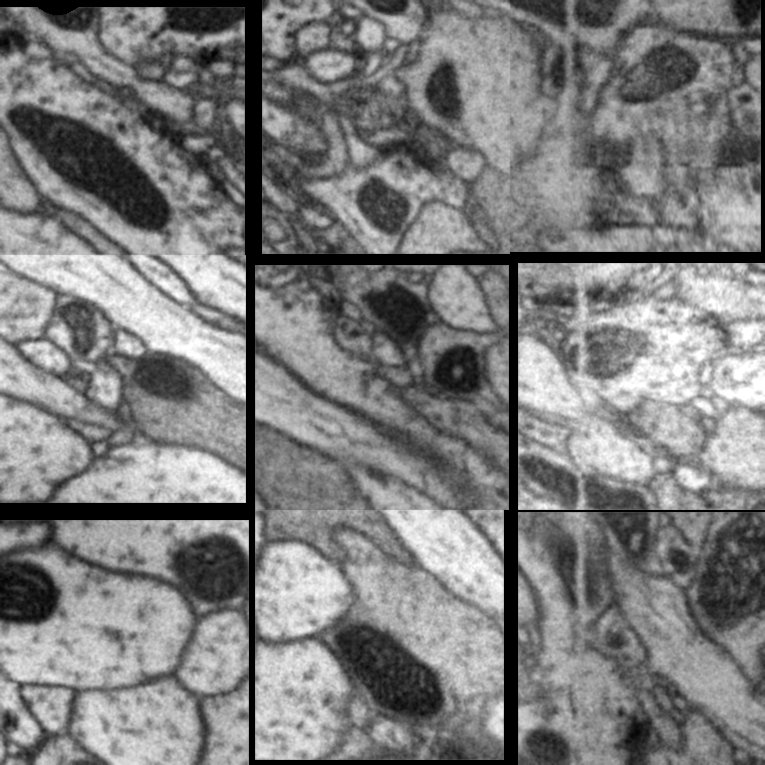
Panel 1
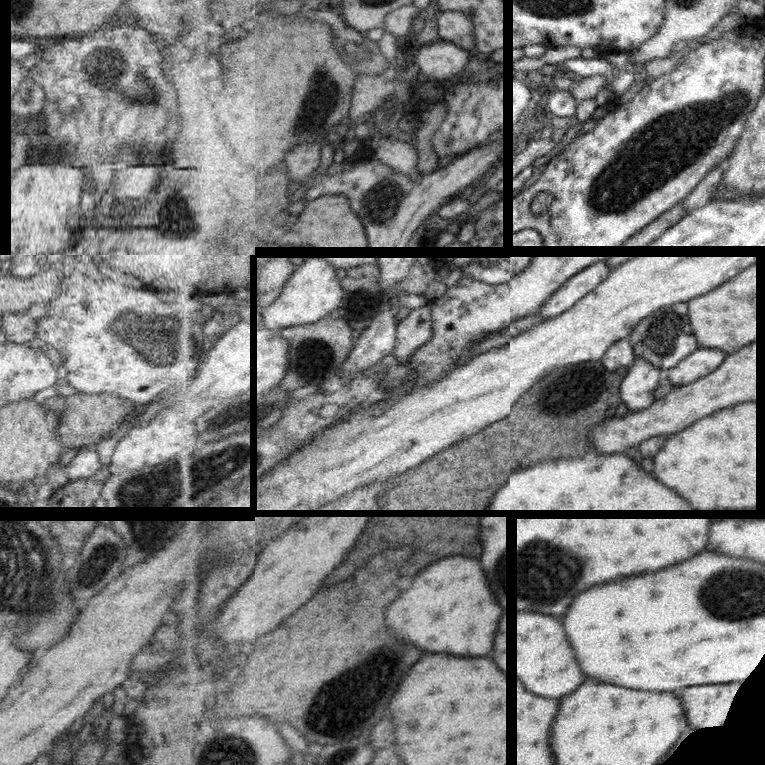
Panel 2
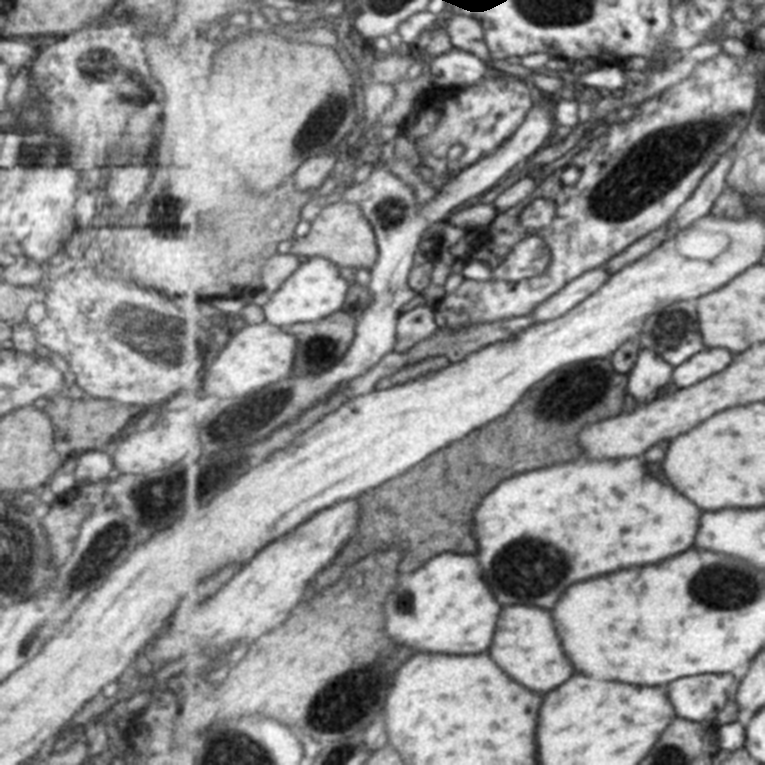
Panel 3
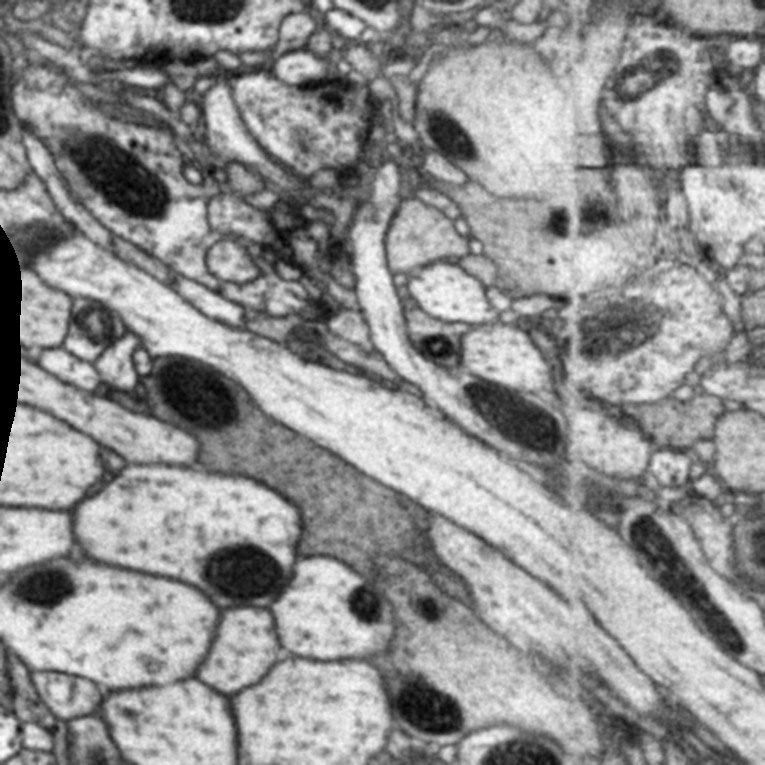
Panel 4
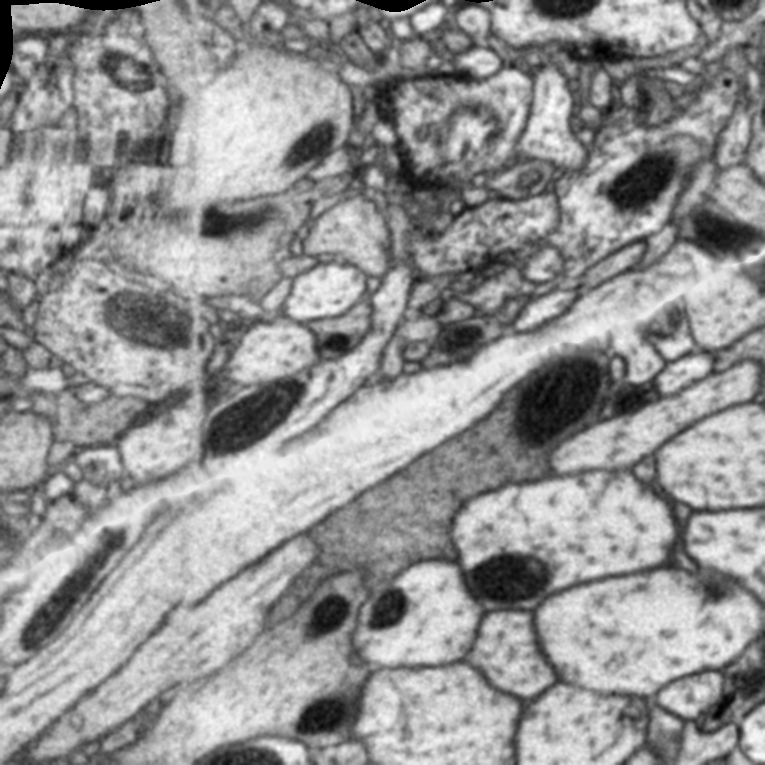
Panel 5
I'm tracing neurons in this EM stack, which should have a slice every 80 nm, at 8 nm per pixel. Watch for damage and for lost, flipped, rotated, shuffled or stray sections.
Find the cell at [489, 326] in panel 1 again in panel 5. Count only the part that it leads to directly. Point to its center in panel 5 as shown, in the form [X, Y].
[330, 290]

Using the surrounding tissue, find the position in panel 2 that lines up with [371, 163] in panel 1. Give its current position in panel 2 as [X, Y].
[392, 155]

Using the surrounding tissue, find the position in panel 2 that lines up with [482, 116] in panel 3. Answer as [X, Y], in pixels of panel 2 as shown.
[475, 107]

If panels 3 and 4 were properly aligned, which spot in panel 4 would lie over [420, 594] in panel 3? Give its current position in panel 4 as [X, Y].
[344, 594]

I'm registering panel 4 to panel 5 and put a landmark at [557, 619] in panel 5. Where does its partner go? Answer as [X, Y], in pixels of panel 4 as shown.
[202, 617]

